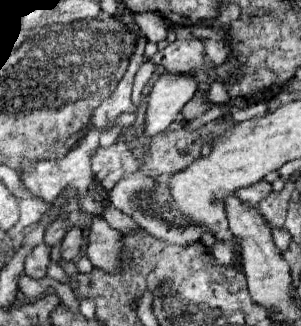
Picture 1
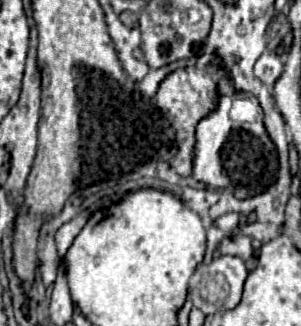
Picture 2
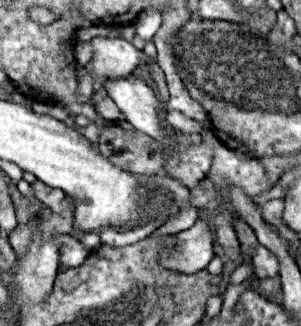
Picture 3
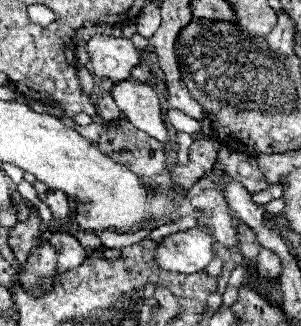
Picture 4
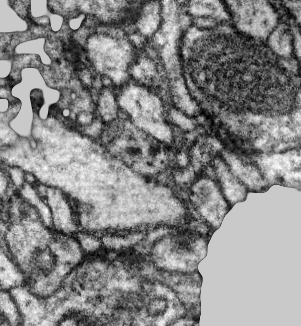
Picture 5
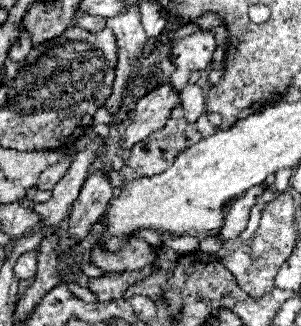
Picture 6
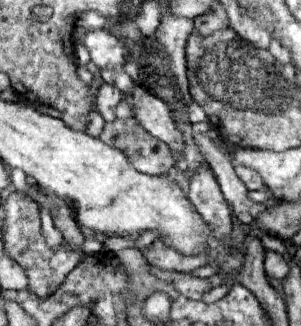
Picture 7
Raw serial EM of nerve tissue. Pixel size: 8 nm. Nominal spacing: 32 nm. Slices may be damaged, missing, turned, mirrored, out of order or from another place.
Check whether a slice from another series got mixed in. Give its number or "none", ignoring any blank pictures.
2

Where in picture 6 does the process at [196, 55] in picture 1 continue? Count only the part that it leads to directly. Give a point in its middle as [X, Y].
[193, 54]

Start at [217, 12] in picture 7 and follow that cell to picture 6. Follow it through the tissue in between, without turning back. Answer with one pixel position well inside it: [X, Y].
[95, 24]

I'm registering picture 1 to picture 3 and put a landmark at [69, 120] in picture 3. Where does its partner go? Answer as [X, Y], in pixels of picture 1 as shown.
[231, 120]

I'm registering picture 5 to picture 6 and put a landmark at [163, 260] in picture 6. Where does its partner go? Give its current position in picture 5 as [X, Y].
[137, 260]

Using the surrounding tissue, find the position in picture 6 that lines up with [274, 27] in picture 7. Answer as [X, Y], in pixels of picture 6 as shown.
[26, 27]

